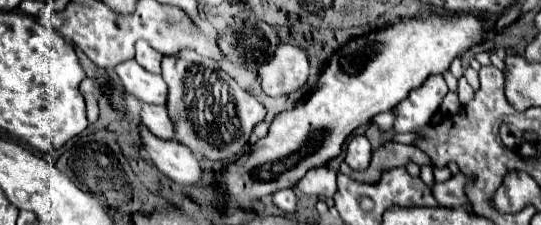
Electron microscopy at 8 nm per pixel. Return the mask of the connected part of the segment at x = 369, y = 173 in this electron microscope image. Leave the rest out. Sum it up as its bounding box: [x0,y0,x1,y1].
[339,141,433,181]

